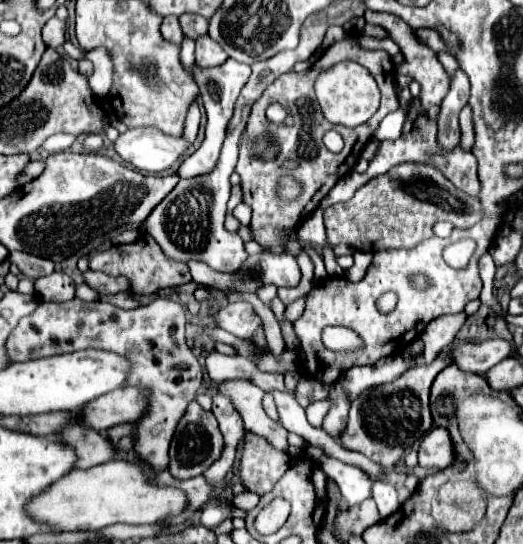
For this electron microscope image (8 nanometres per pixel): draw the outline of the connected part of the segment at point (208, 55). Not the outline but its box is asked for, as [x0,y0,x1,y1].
[195,34,227,68]

